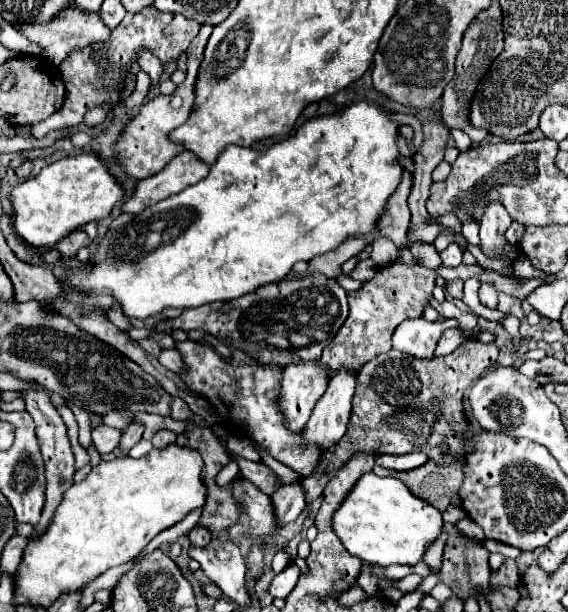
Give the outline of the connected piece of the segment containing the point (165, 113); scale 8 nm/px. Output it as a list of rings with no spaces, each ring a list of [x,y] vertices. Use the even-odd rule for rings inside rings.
[[[202,26],[200,34],[190,42],[190,48],[186,50],[186,58],[188,58],[188,66],[186,66],[186,80],[182,84],[178,84],[178,88],[174,90],[172,96],[156,96],[152,100],[148,100],[140,112],[122,128],[118,142],[114,144],[116,150],[116,162],[120,162],[120,166],[124,168],[124,172],[134,178],[134,180],[142,180],[148,178],[156,172],[160,172],[160,168],[164,168],[164,164],[168,164],[168,160],[176,154],[182,152],[182,148],[174,142],[168,142],[166,136],[168,132],[172,132],[174,128],[178,128],[180,124],[184,124],[184,120],[188,120],[190,116],[190,108],[192,108],[192,100],[194,100],[194,82],[196,82],[196,72],[200,66],[200,56],[202,56],[202,48],[208,42],[208,36],[212,32],[212,26]]]

